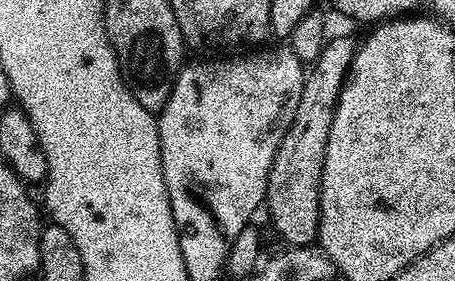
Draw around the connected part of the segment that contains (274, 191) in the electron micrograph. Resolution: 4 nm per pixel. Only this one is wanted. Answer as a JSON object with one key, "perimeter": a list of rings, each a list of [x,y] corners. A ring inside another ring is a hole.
{"perimeter":[[[332,36],[324,45],[321,55],[306,74],[301,103],[297,103],[293,123],[289,123],[275,152],[267,180],[265,210],[271,216],[272,227],[287,240],[284,242],[288,246],[314,246],[319,236],[319,192],[325,147],[329,139],[329,127],[333,123],[335,104],[347,79],[347,69],[355,57],[356,48],[356,42],[351,42],[347,37]]]}

